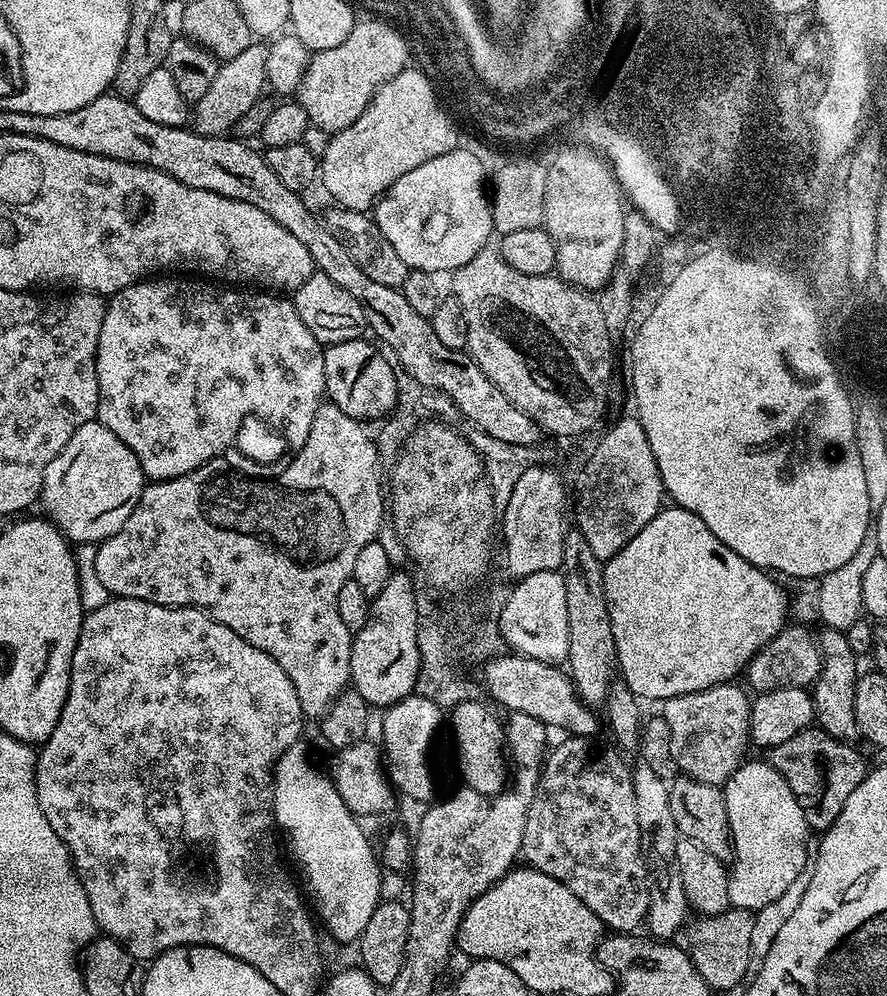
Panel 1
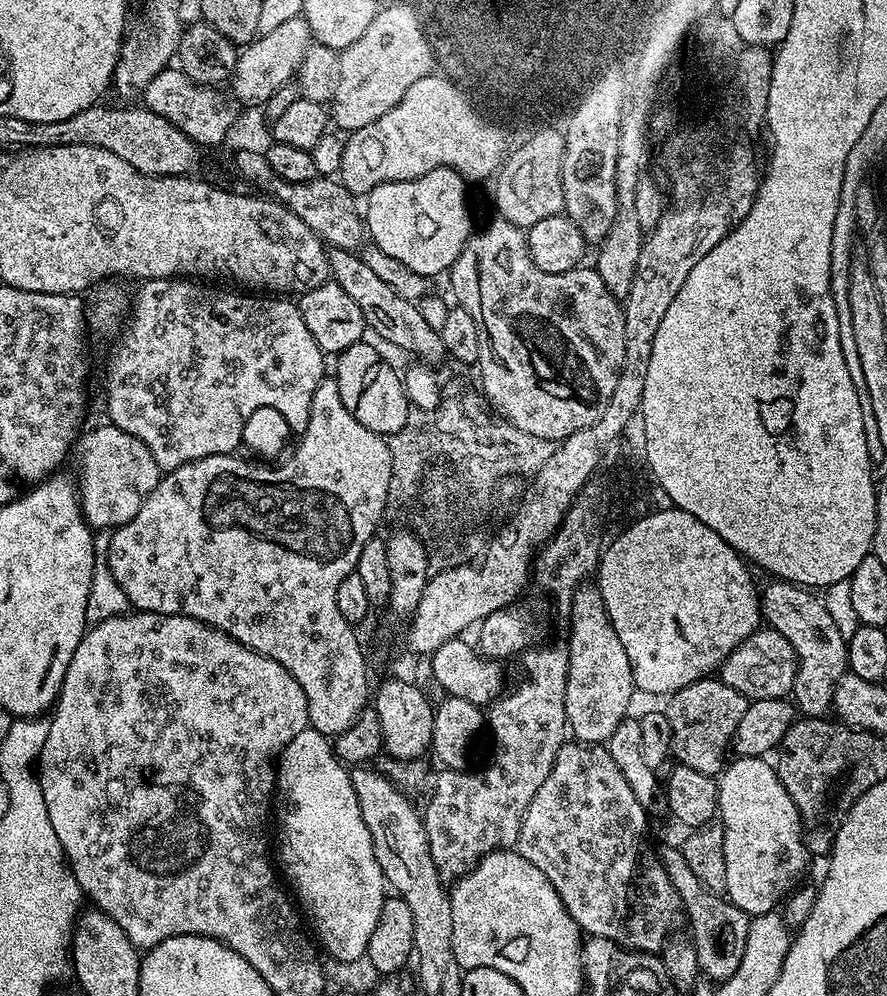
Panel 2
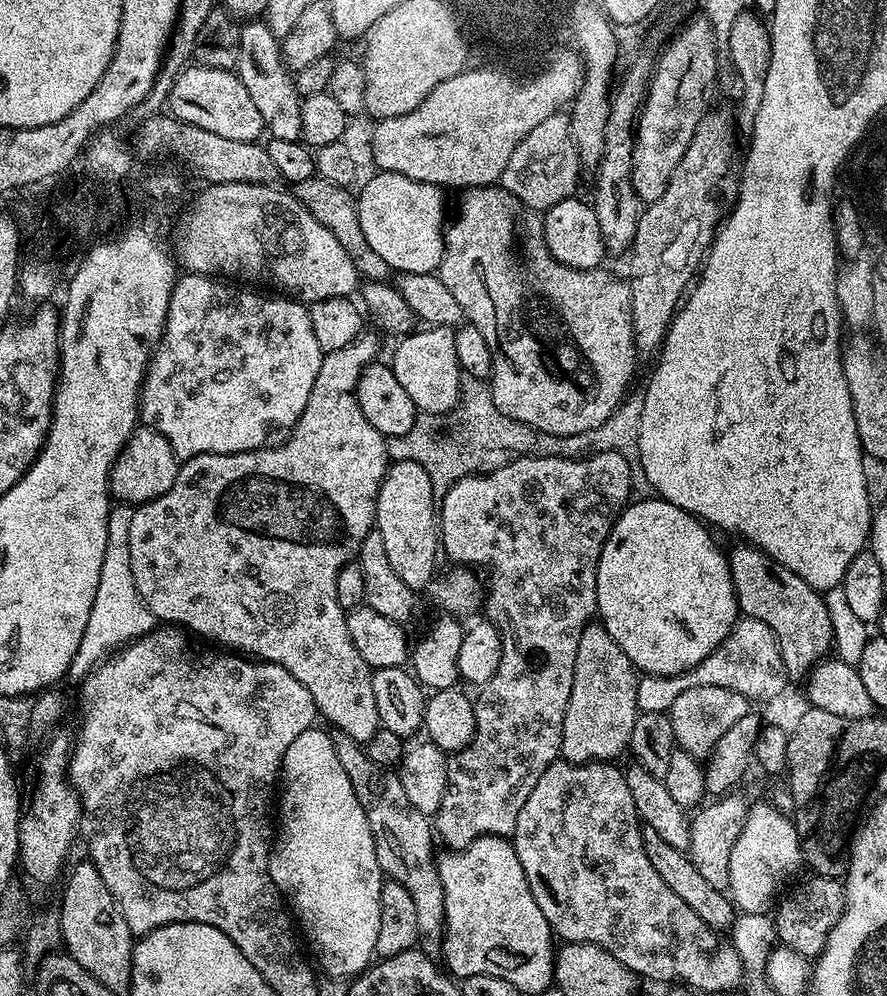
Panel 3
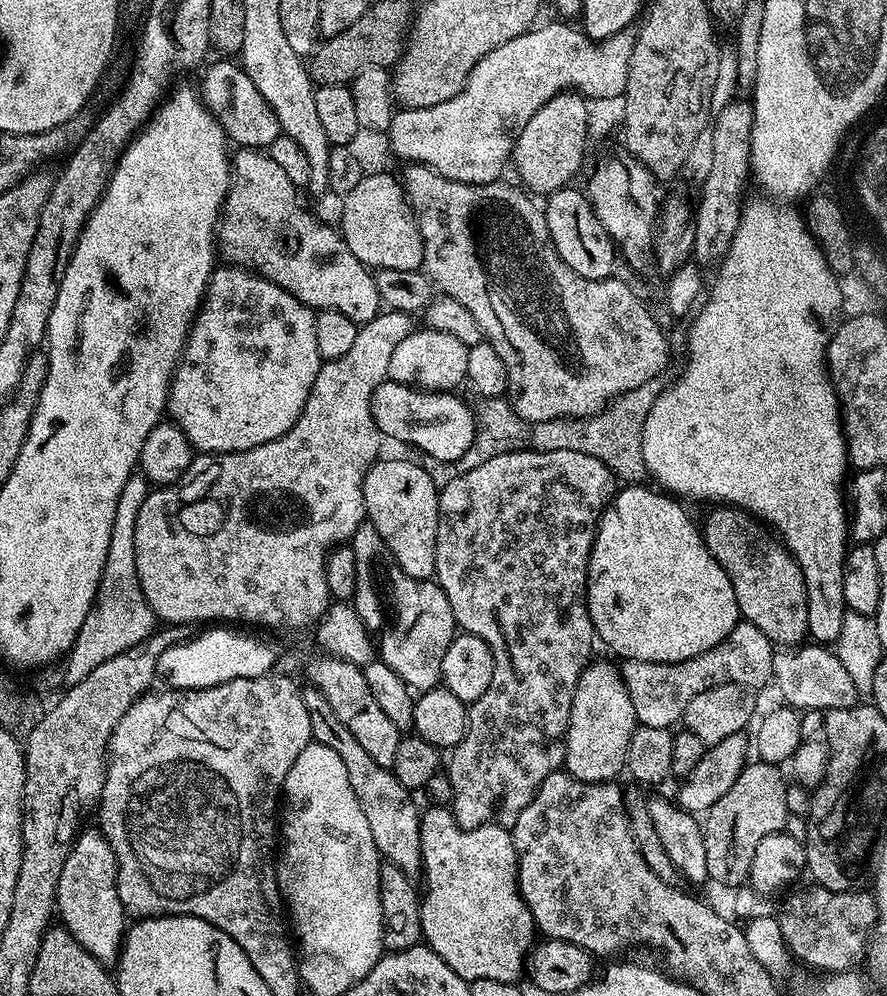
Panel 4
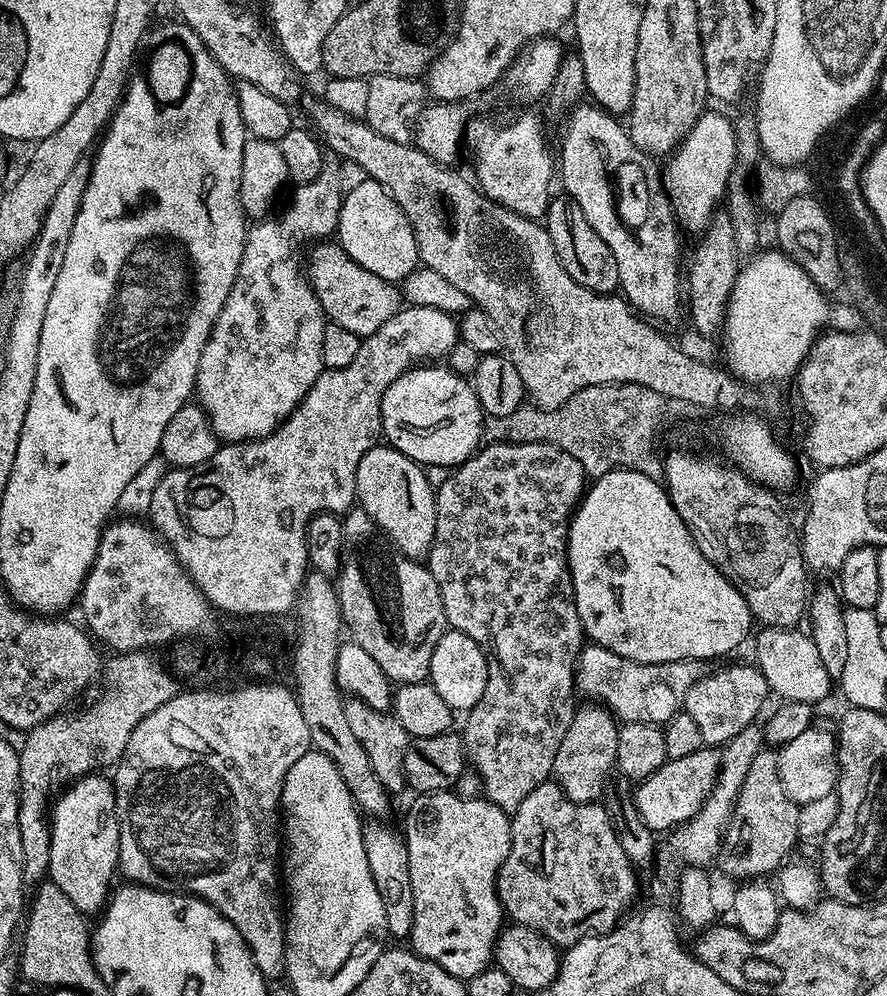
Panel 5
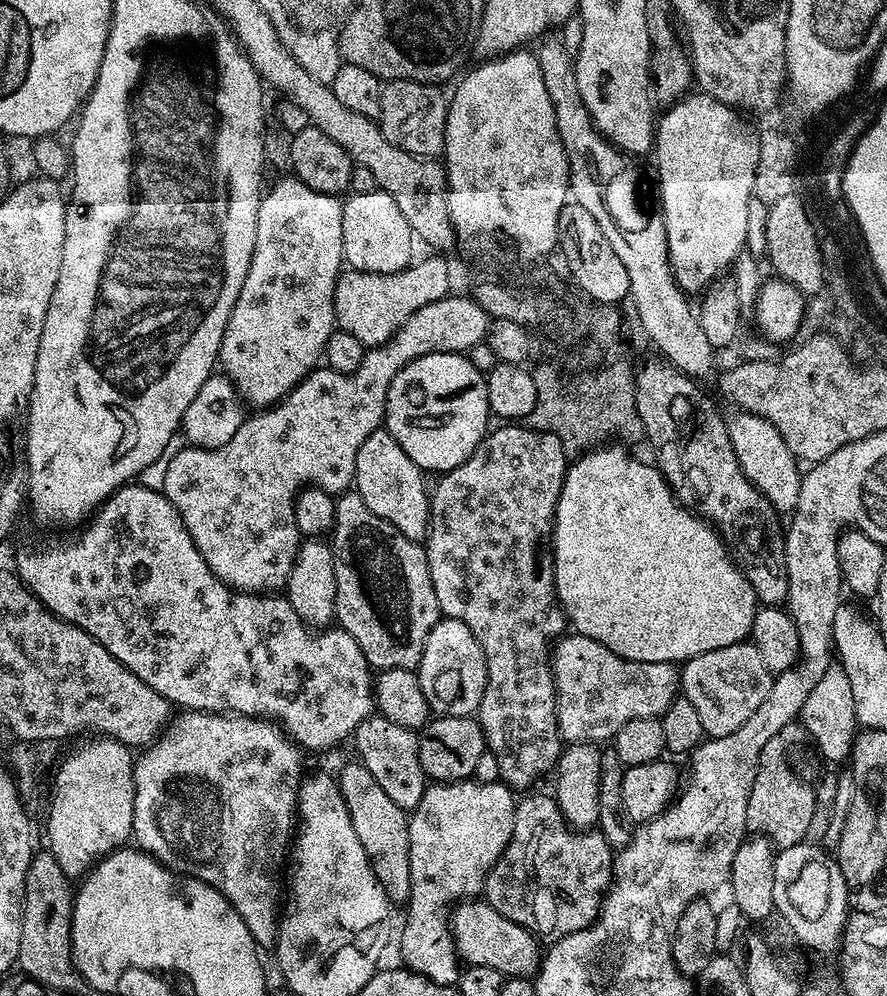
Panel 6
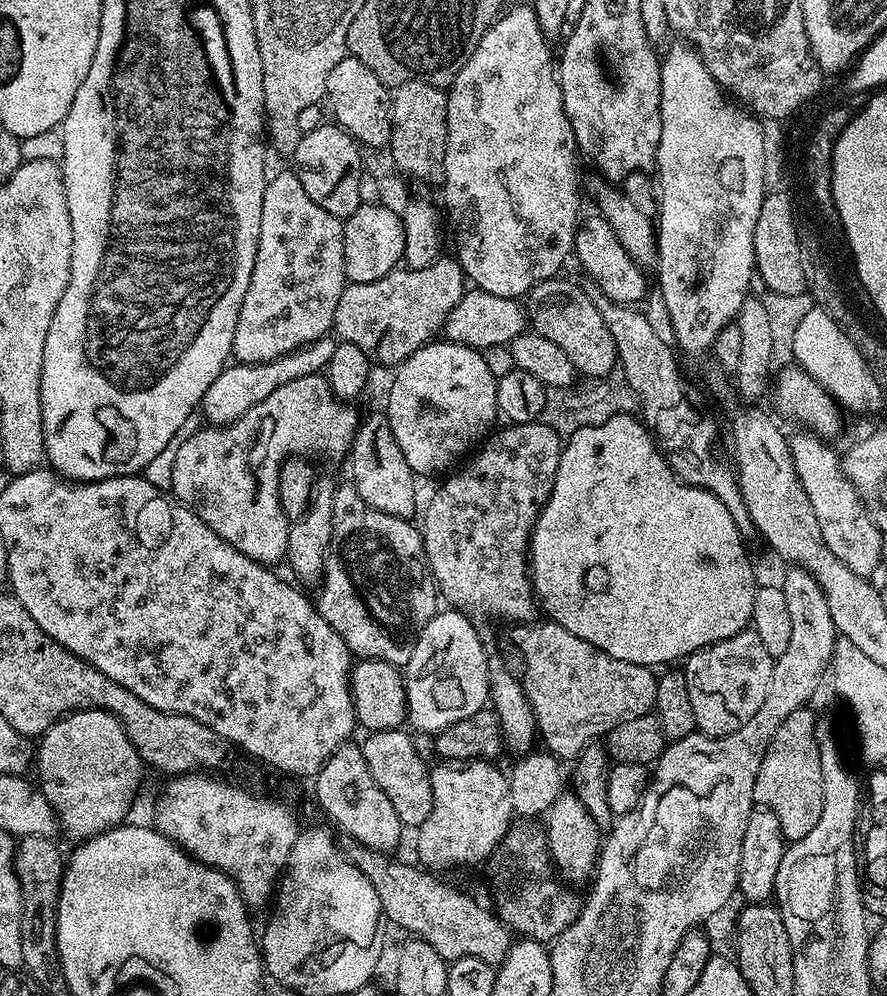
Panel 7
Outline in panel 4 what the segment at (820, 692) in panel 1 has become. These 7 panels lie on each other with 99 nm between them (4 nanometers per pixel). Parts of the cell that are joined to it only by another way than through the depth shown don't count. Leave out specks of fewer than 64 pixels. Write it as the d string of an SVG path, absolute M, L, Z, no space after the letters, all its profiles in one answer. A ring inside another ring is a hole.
M716 506L702 523L704 545L728 572L734 586L741 617L748 620L776 646L800 646L808 636L806 582L800 564L788 552L783 540L777 538L761 521L731 506Z

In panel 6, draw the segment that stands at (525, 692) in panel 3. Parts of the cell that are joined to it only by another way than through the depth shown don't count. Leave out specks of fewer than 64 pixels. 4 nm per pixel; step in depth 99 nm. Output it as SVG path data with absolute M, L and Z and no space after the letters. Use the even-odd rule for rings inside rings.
M527 426L493 427L485 435L484 441L454 470L443 473L440 480L430 492L430 523L426 537L428 550L428 565L430 566L430 582L434 582L434 594L438 594L438 606L441 613L449 620L466 622L470 626L470 634L478 638L478 646L482 646L482 654L486 658L488 681L486 690L482 694L482 702L478 709L478 719L484 731L484 742L490 756L496 759L496 768L500 771L499 779L513 790L528 788L539 776L553 771L562 751L562 737L558 726L556 713L556 687L552 677L550 657L557 640L566 632L566 617L564 608L556 596L554 582L554 566L552 565L552 524L556 521L556 507L558 498L562 494L564 476L568 472L570 463L569 453L565 452L562 442L554 434L538 432Z

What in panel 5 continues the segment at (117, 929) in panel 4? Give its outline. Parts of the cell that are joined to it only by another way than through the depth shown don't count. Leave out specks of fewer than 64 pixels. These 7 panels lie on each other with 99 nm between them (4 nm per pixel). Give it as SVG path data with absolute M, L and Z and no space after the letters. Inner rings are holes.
M89 774L61 791L52 809L52 841L47 879L65 891L70 902L85 914L99 913L113 891L112 875L117 875L120 862L120 815L116 813L116 786L104 774Z

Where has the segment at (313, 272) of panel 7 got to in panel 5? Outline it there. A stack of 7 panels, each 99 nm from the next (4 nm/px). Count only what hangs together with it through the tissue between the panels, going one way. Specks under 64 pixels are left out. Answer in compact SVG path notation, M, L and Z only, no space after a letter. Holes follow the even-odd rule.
M325 166L318 178L296 184L294 190L296 193L288 209L277 220L265 219L249 231L236 281L202 350L194 396L208 415L208 423L217 437L224 442L258 440L269 436L299 406L302 398L306 398L325 369L322 358L322 334L326 323L324 307L308 283L301 257L299 260L296 255L300 252L300 244L308 246L335 233L345 191L339 171L332 166Z

